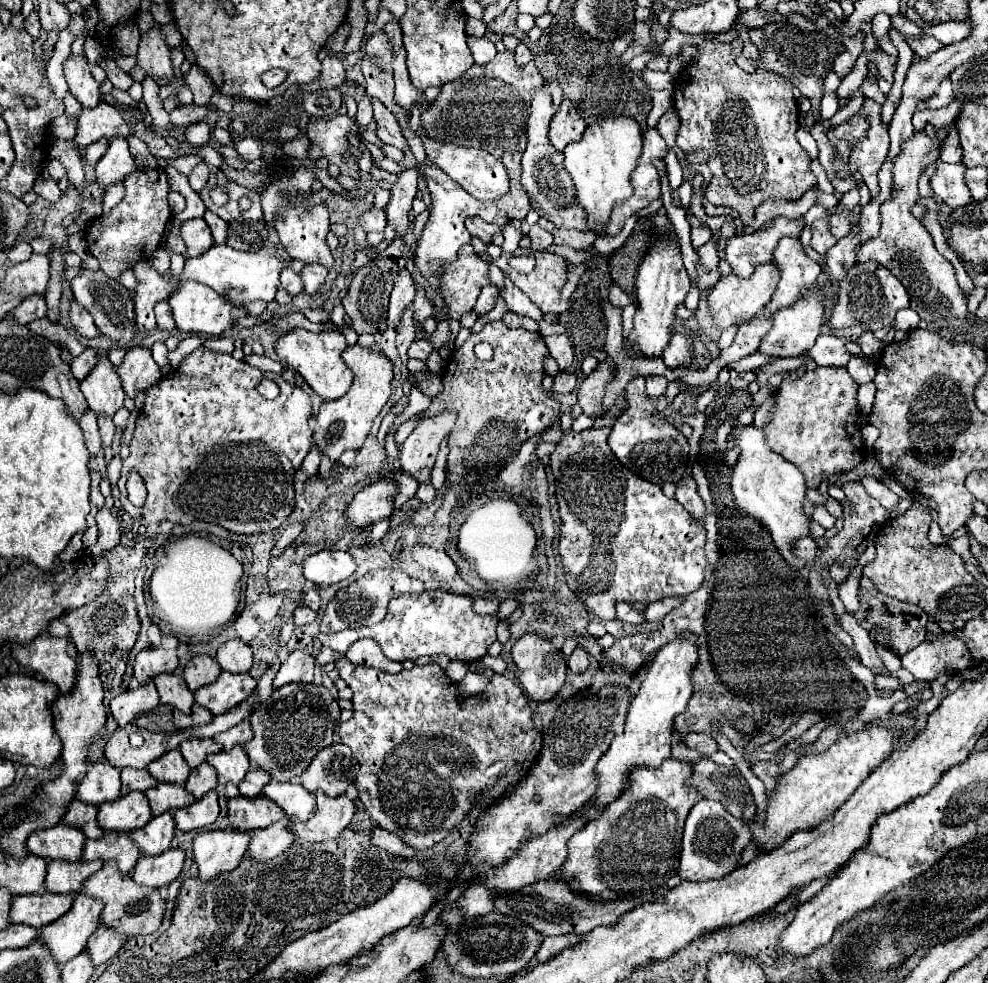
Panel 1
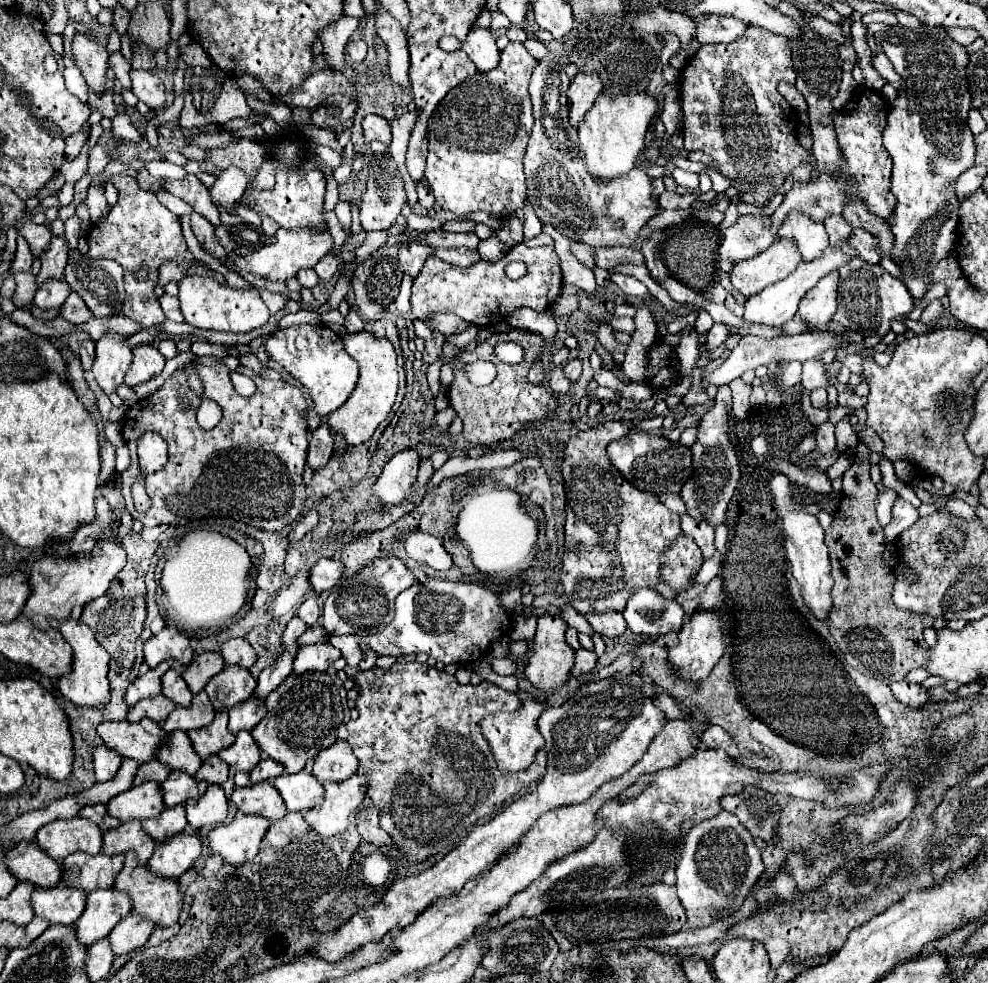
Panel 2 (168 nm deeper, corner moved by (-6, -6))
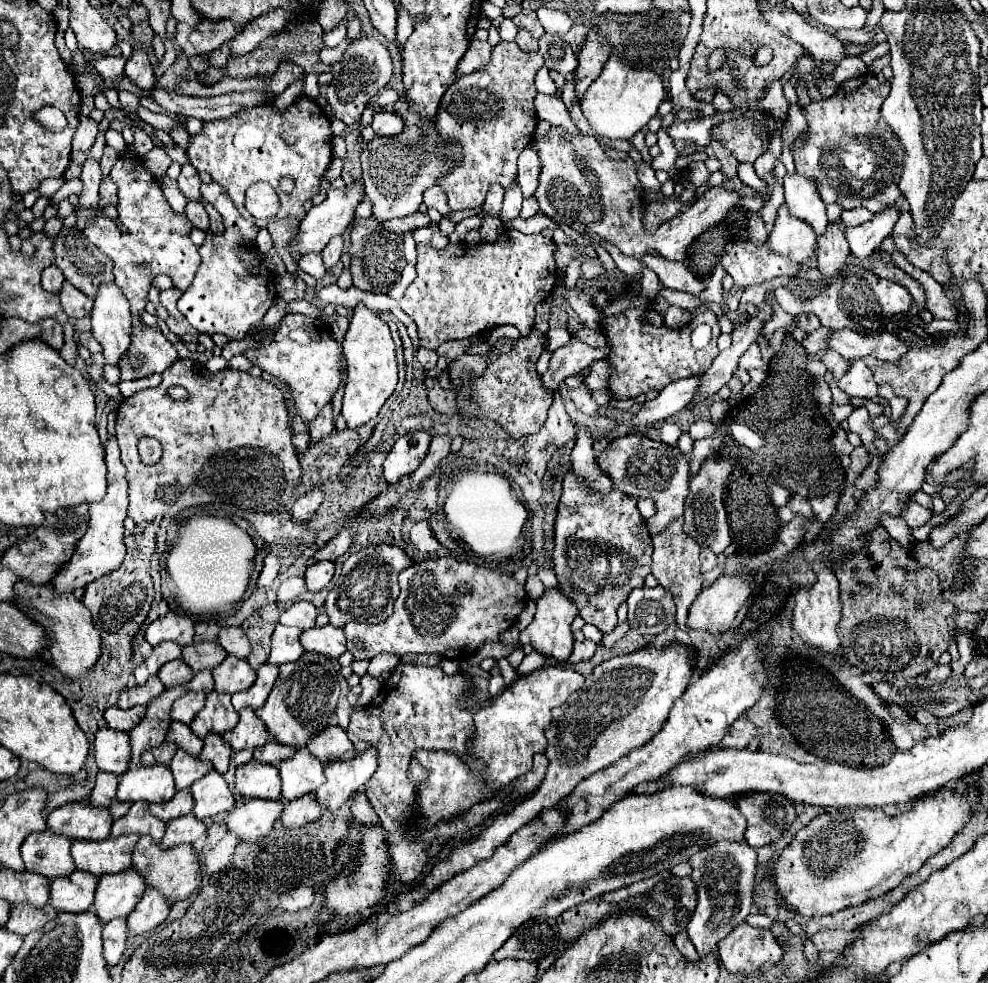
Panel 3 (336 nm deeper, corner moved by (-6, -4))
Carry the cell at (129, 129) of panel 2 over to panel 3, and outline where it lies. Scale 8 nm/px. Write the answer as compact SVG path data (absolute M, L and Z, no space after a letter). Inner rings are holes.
M119 92L119 100L121 100L121 110L125 114L131 114L131 110L137 110L139 108L139 98L135 94Z

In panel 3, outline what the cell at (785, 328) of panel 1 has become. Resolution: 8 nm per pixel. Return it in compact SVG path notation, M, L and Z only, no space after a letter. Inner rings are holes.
M841 220L829 224L829 228L825 230L825 234L819 238L819 272L823 280L833 278L835 274L841 272L841 268L845 266L847 256L851 254L847 248L847 240L843 236L845 226L841 224Z

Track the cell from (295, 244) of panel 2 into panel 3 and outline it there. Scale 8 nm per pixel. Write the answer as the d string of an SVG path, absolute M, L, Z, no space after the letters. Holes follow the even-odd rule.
M355 182L353 186L345 186L343 190L337 190L337 188L329 188L327 190L327 198L325 202L313 206L307 216L301 220L299 224L299 230L297 234L291 238L291 244L289 244L289 254L295 258L295 256L305 256L307 252L313 252L313 254L321 254L321 250L327 246L327 242L333 238L333 236L339 236L347 230L347 226L353 222L353 212L355 212L355 206L363 200L363 186L359 182Z

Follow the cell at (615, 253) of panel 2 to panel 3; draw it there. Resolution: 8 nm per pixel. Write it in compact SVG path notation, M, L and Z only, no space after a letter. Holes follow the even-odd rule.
M643 254L641 262L647 264L647 268L651 268L659 276L665 288L683 290L689 294L699 294L705 288L705 282L693 276L683 262L673 262L663 256L653 256L653 254Z

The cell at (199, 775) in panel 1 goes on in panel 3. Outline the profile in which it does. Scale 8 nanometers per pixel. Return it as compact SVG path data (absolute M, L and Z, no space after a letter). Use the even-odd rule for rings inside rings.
M209 734L205 740L205 746L199 754L199 760L211 762L213 770L217 770L219 774L225 774L229 768L229 760L231 760L231 748L223 742L221 736Z

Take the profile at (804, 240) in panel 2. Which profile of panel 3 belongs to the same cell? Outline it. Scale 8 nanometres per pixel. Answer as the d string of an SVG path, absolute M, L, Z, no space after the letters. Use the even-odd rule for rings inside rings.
M793 174L785 176L785 206L791 212L791 216L805 220L817 236L823 236L827 228L827 216L825 216L825 204L817 194L815 182Z

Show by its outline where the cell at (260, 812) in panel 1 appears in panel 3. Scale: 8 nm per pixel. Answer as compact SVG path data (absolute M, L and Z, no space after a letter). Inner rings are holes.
M249 762L237 768L235 790L243 798L261 798L261 800L279 800L281 798L281 780L273 764Z

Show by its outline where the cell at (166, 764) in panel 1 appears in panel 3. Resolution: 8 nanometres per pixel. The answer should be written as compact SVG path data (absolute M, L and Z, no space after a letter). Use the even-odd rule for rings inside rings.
M173 722L169 726L165 740L173 742L177 748L185 750L191 756L199 756L201 748L203 748L203 740L199 736L195 736L187 724L181 724L181 722Z

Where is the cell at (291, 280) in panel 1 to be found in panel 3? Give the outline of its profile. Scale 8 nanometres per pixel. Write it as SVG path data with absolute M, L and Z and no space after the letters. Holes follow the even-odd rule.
M307 254L307 256L303 256L299 260L299 270L311 274L313 278L321 278L325 274L325 266L323 266L319 254Z

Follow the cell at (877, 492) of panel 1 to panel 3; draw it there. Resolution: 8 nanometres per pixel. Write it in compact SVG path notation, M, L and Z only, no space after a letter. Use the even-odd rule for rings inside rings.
M909 500L909 502L907 502L907 508L903 508L903 516L901 516L901 518L903 518L911 528L923 526L923 524L931 518L931 510L927 510L927 508L919 506L917 502Z

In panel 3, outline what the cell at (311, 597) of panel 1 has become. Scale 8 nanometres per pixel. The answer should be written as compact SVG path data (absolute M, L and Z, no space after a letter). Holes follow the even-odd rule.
M301 600L283 612L279 622L285 626L297 626L301 630L309 630L315 626L315 618L317 618L317 608L311 602Z

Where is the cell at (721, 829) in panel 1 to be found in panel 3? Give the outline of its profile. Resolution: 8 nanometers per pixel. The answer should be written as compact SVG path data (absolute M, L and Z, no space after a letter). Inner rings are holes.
M717 840L715 844L699 850L699 854L691 856L689 862L693 868L691 880L697 886L697 906L687 926L687 934L701 956L717 954L717 944L735 926L739 926L751 910L751 896L757 874L757 852L745 840Z

